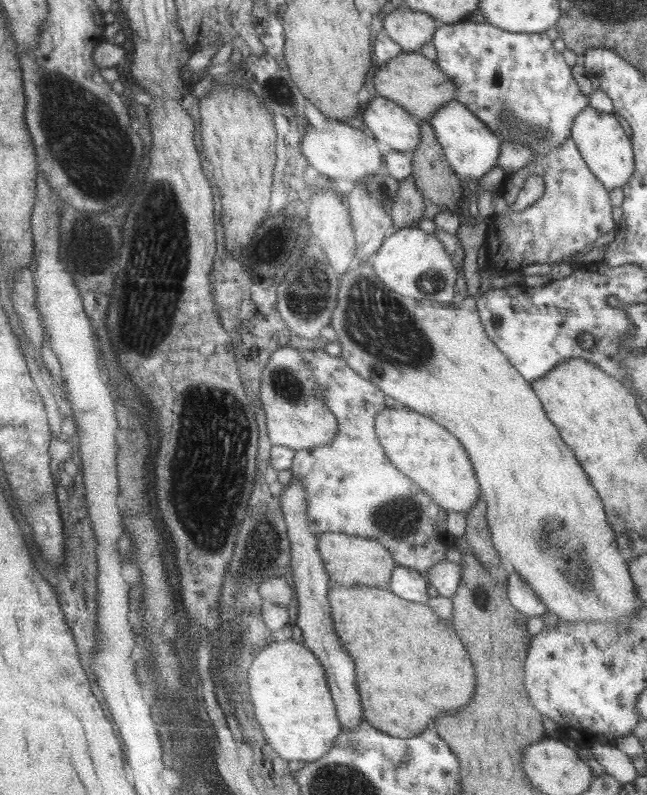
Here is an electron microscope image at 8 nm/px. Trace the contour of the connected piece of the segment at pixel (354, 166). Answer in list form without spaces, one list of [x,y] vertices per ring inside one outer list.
[[[327,119],[324,129],[309,123],[307,132],[302,140],[302,151],[320,175],[329,179],[341,178],[356,184],[365,180],[366,176],[386,172],[383,151],[375,145],[368,130],[359,130],[345,122]]]

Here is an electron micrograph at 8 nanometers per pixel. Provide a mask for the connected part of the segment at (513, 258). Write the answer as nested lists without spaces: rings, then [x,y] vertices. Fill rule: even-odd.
[[[573,137],[549,154],[535,158],[521,170],[510,174],[501,188],[509,207],[517,202],[527,178],[535,175],[542,177],[545,182],[540,198],[522,211],[509,209],[504,213],[495,213],[488,219],[486,263],[498,274],[521,274],[522,269],[531,264],[575,264],[580,262],[581,255],[585,255],[593,244],[597,244],[597,240],[601,240],[601,236],[617,232],[610,190],[593,176]]]

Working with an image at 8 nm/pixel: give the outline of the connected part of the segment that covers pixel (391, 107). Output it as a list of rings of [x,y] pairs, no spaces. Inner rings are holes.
[[[374,96],[365,108],[365,122],[377,134],[377,140],[391,144],[391,148],[412,153],[420,146],[421,119],[400,104],[384,96]]]

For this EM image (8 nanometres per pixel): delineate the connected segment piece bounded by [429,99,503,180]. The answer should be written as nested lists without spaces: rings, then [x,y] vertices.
[[[457,99],[452,100],[441,107],[429,121],[436,130],[436,135],[448,156],[448,161],[463,180],[468,178],[480,180],[482,176],[496,167],[503,140],[472,109],[467,108],[466,104]]]

